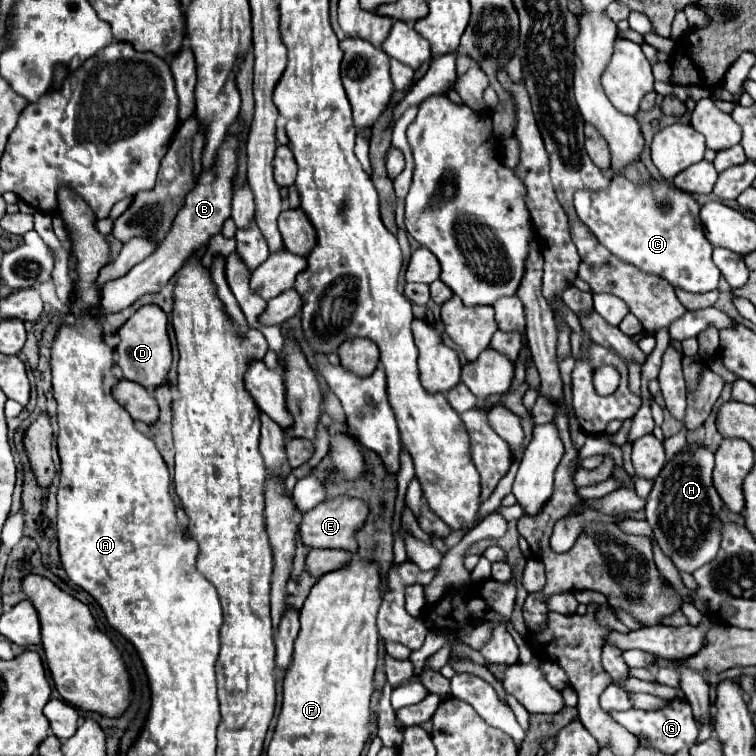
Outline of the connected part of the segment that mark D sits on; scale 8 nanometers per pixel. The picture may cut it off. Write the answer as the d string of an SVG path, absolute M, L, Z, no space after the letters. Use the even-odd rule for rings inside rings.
M142 306L134 316L118 330L120 344L116 346L116 364L126 380L138 382L144 388L158 388L166 382L166 374L172 364L172 348L168 338L168 320L158 306Z

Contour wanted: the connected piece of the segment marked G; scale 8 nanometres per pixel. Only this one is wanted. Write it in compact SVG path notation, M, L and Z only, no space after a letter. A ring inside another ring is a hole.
M670 700L670 704L666 708L654 710L654 712L644 712L644 710L628 710L628 712L610 712L610 716L614 716L614 720L618 724L622 724L624 728L628 728L634 736L638 736L640 740L646 740L646 744L654 744L658 750L662 752L670 752L676 754L682 748L690 748L692 742L698 736L698 726L692 720L692 708L686 700Z

